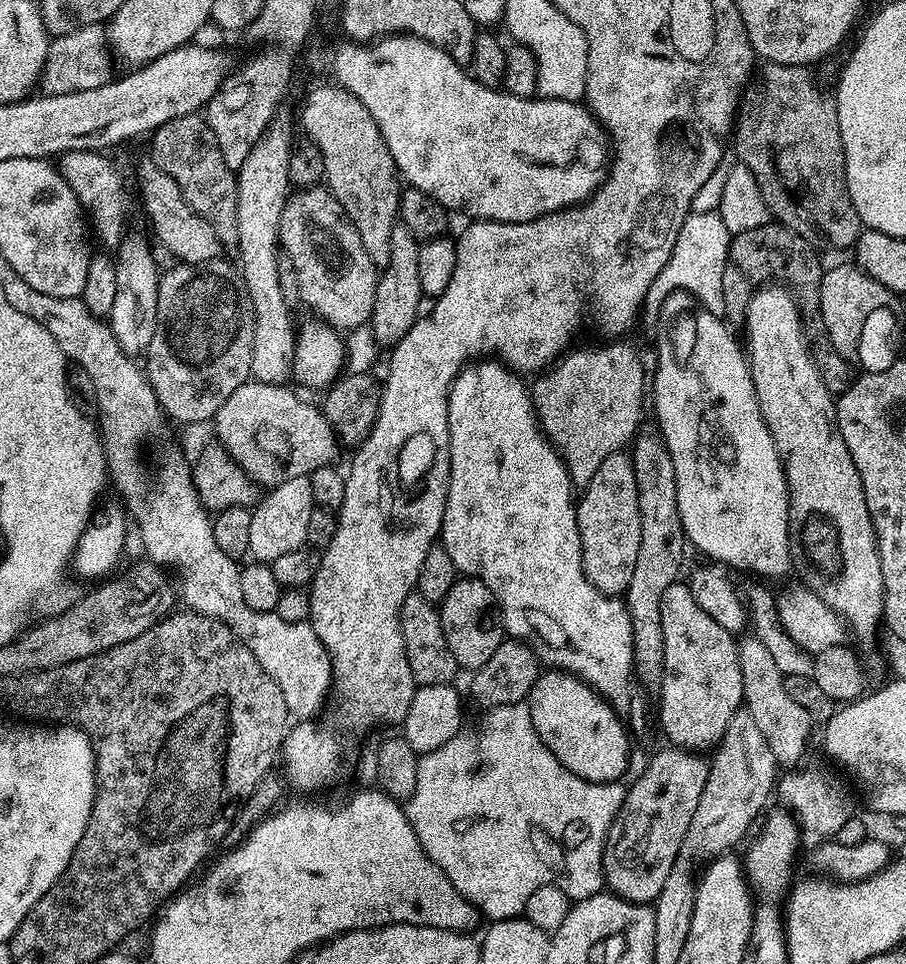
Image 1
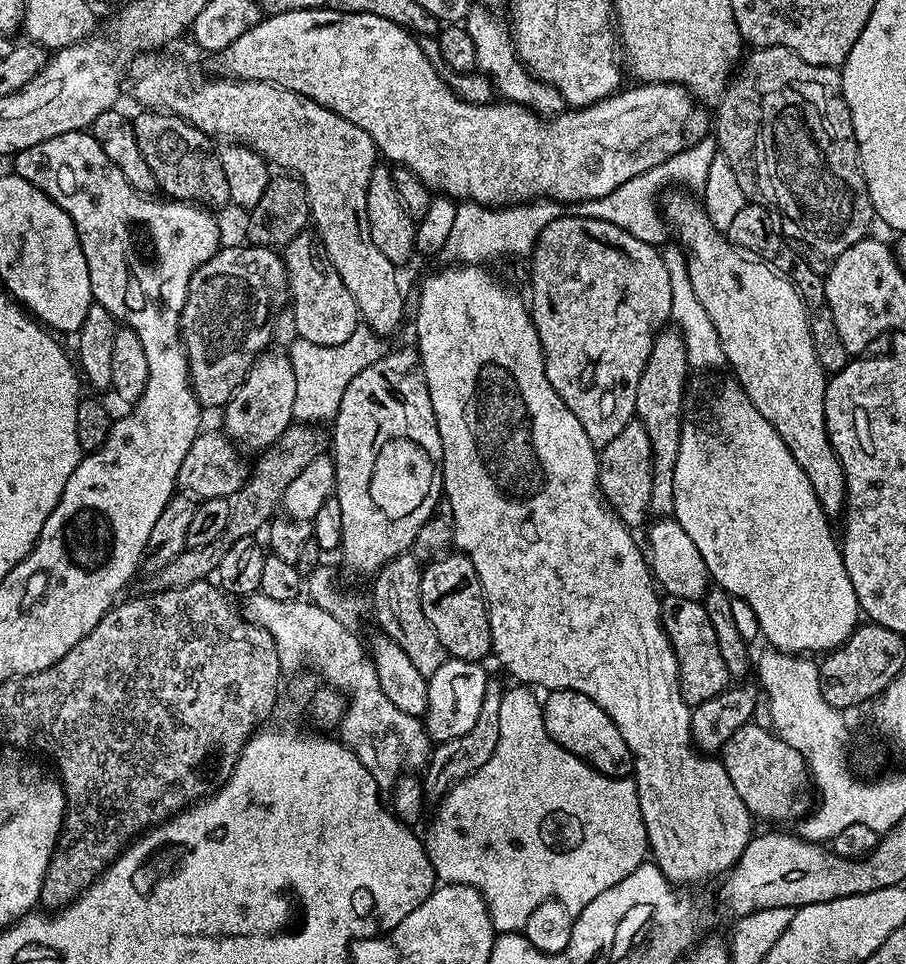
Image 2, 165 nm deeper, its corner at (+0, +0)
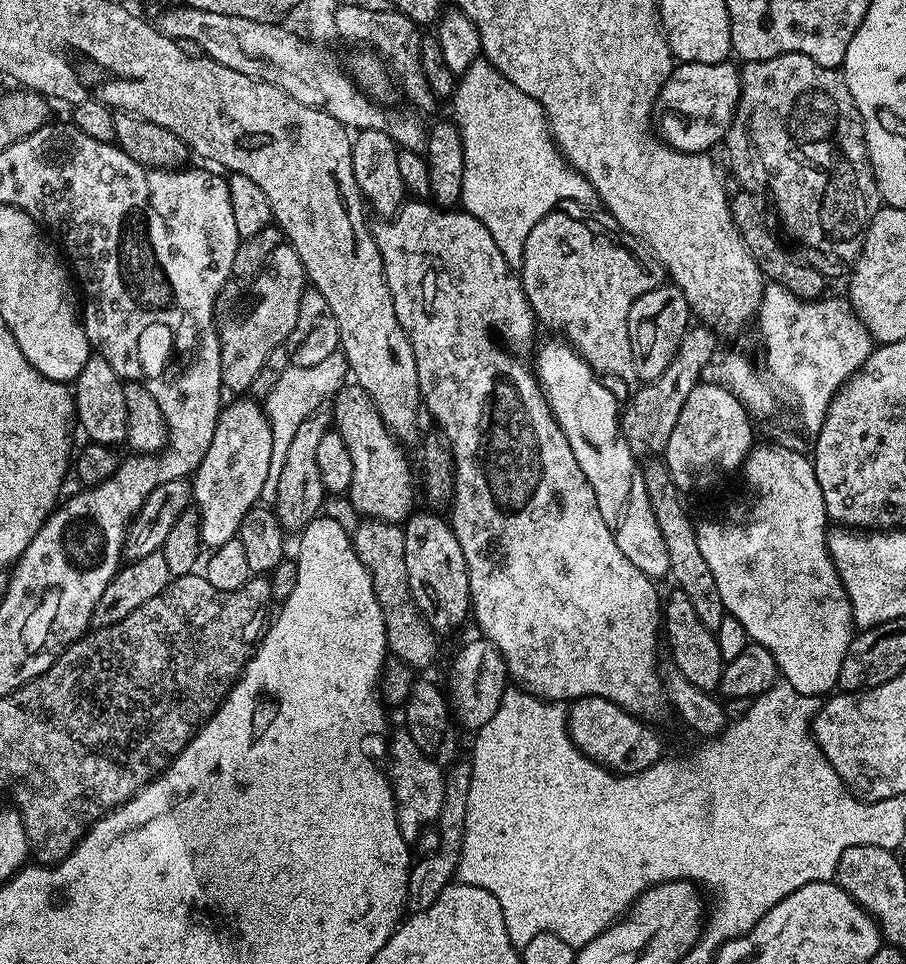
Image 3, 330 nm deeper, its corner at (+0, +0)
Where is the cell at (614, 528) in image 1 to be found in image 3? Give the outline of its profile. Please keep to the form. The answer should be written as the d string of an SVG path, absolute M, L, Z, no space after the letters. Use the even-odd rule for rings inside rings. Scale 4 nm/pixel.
M707 326L699 327L689 327L670 366L666 366L666 370L662 370L658 378L641 383L635 389L637 392L633 394L632 401L623 409L620 418L621 433L633 453L641 457L663 453L664 448L670 442L670 433L678 422L678 414L682 414L682 406L686 406L686 398L690 398L690 390L694 390L694 386L701 383L704 369L713 363L717 355L717 333Z

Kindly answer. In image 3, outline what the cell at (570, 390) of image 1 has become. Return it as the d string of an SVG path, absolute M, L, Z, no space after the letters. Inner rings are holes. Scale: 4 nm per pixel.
M561 206L545 214L530 230L522 266L518 270L532 313L541 325L557 328L559 335L571 344L581 358L601 377L613 376L624 384L635 385L638 377L634 354L630 350L630 306L642 294L665 283L666 273L656 257L635 240L606 210L591 212L588 206Z

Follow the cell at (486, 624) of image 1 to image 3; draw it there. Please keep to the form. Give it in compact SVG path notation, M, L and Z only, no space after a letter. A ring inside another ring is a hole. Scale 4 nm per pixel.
M413 511L402 524L406 542L406 574L418 610L433 632L443 634L454 631L464 619L467 621L472 611L468 567L451 523L435 511L423 511Z

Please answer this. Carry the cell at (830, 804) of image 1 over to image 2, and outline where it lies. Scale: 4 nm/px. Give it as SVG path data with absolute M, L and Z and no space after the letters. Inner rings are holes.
M749 722L730 736L720 751L720 761L730 775L734 790L757 819L790 820L804 810L801 795L809 785L808 766L802 754L771 729Z

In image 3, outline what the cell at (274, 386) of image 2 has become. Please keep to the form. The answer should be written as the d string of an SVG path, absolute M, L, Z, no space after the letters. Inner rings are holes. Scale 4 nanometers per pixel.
M255 399L233 400L236 400L233 404L221 407L214 438L210 438L210 450L206 450L190 480L194 508L200 517L198 540L208 550L237 539L242 518L261 503L260 495L267 484L269 487L274 472L274 434L267 414Z

